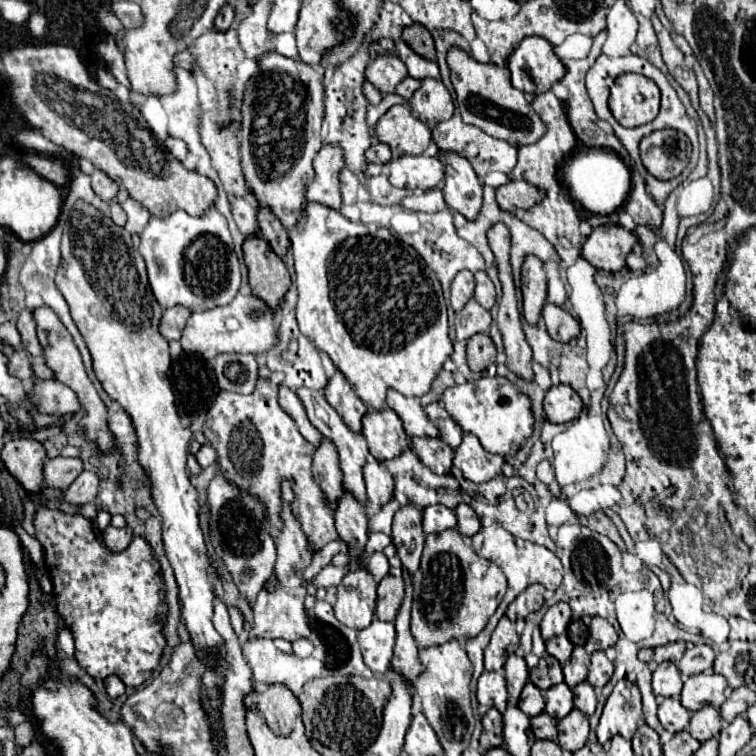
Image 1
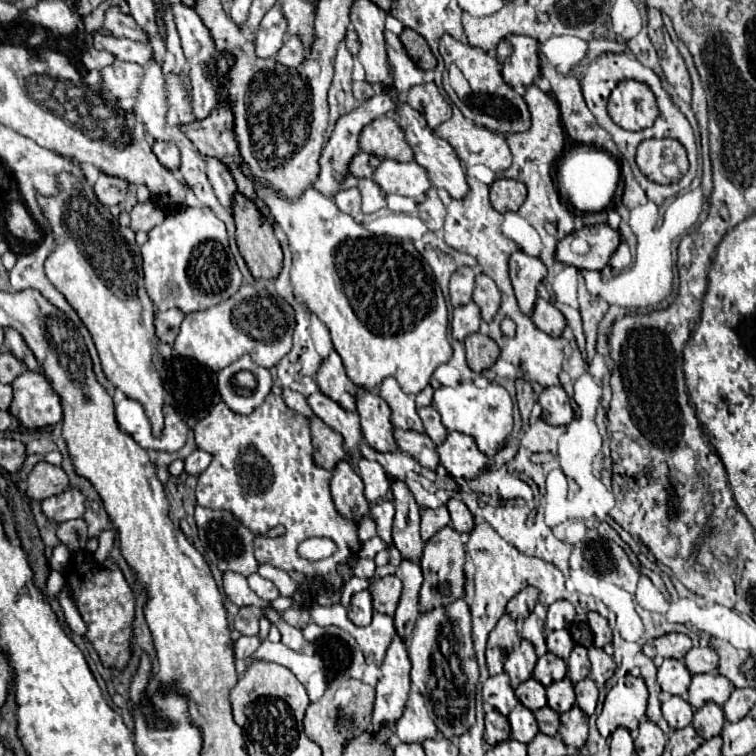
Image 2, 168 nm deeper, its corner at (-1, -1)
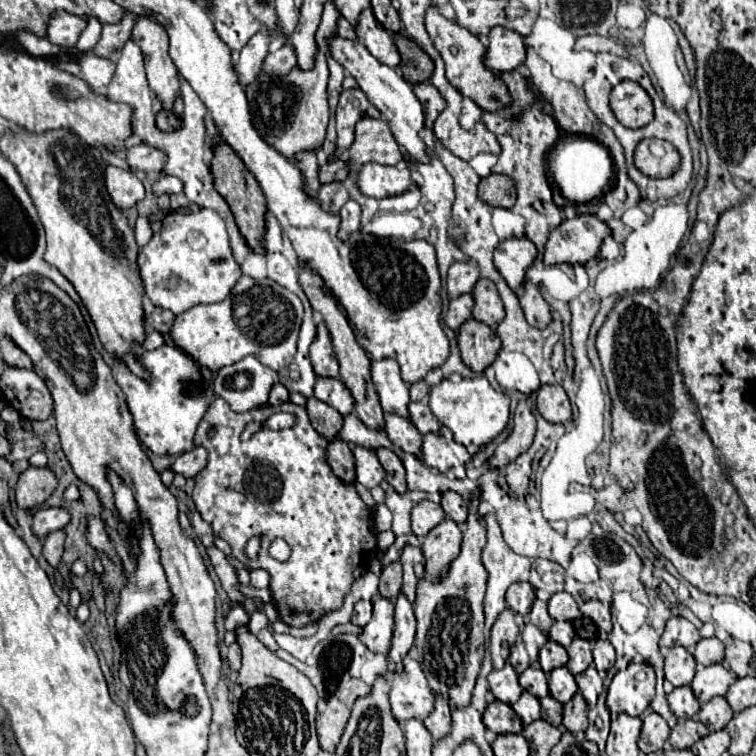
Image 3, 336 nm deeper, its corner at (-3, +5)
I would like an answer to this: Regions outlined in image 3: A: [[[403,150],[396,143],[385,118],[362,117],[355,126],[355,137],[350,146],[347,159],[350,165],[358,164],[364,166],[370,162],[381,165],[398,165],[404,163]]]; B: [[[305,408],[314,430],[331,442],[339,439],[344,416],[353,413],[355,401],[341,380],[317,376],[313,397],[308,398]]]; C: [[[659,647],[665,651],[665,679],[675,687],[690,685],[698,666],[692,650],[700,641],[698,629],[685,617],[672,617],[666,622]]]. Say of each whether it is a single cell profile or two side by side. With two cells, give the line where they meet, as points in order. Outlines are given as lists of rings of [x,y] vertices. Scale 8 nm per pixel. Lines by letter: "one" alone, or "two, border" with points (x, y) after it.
A: one
B: two, border (313, 397), (315, 396), (329, 404), (343, 416)
C: two, border (665, 651), (671, 646), (676, 645), (684, 646), (691, 651)

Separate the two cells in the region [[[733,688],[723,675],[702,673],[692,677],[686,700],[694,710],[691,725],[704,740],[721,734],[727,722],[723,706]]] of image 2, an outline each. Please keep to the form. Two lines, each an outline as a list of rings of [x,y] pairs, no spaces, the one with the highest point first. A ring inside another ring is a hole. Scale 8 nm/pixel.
[[[711,673],[696,674],[692,677],[688,686],[686,700],[694,711],[701,709],[709,702],[724,706],[733,688],[733,683],[723,675]]]
[[[709,702],[701,709],[694,711],[691,725],[704,740],[709,740],[721,734],[725,722],[727,720],[723,706]]]

